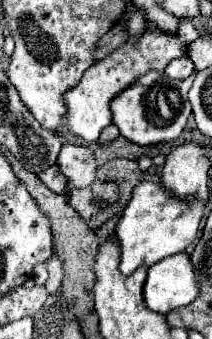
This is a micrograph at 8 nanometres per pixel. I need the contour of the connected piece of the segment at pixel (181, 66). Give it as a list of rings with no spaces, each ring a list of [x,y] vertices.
[[[180,58],[180,60],[172,60],[172,64],[168,64],[168,68],[164,70],[164,74],[172,80],[186,80],[194,74],[194,64],[190,58]]]

